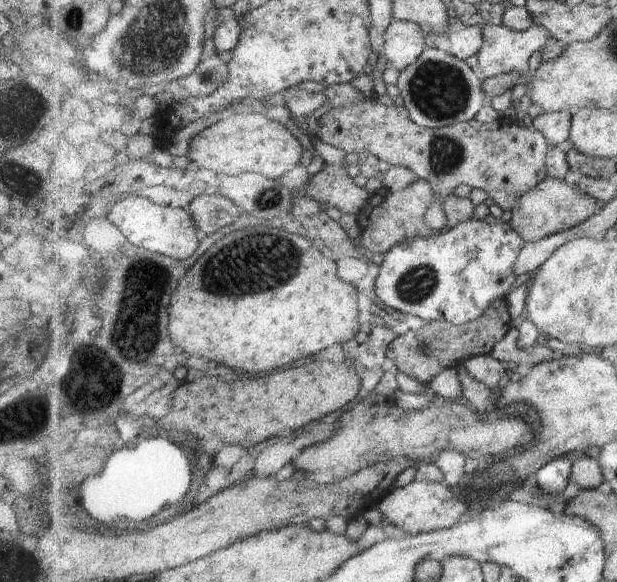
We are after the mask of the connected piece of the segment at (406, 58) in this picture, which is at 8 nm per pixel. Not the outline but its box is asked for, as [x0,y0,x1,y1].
[383,20,430,73]

